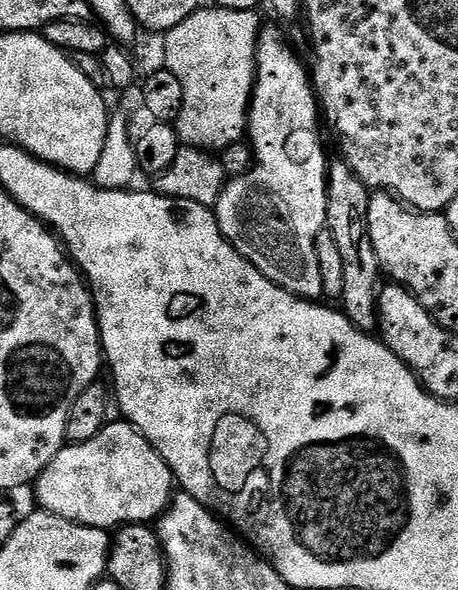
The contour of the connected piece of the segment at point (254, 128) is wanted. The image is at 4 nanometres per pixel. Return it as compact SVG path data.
M262 25L261 33L257 36L257 77L253 83L253 97L249 100L249 121L247 123L247 138L253 147L254 164L246 174L240 174L237 178L229 178L225 184L225 191L216 204L215 213L217 223L221 229L221 235L233 245L233 247L249 261L256 270L267 280L271 280L279 288L291 292L300 298L317 300L325 293L323 288L323 272L319 272L319 252L317 251L317 238L327 226L327 200L329 199L329 168L330 159L325 159L325 146L321 143L321 126L323 118L319 113L319 103L313 89L313 79L310 71L297 59L295 51L289 47L285 34L277 26Z

